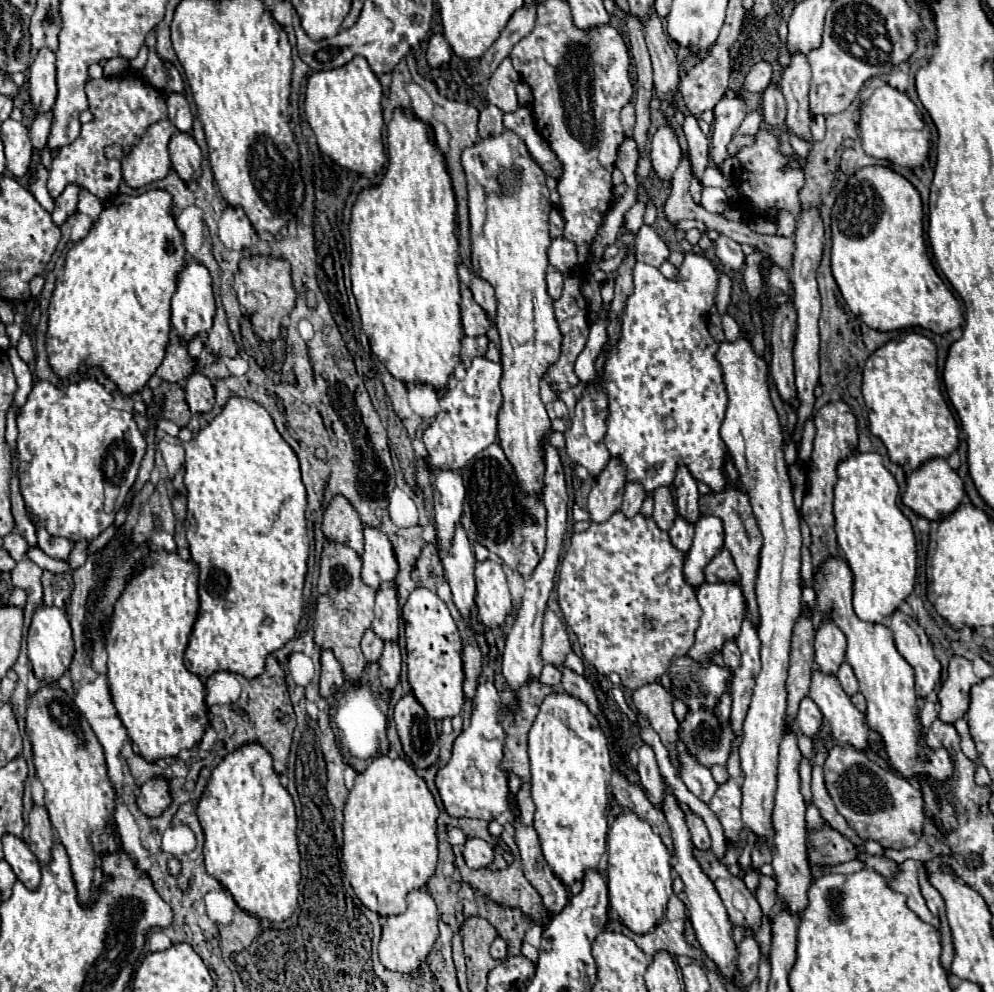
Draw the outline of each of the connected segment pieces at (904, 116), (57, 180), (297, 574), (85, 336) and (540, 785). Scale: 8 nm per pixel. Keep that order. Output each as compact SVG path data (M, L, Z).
M882 85L874 89L868 101L860 107L860 131L862 131L862 147L866 155L874 159L884 159L900 167L920 167L930 149L930 129L922 121L916 111L916 105L908 99L906 93L892 89L890 85Z
M122 75L112 79L90 79L86 85L86 95L90 103L90 111L94 113L94 121L82 125L82 131L74 143L62 147L58 157L52 161L52 169L48 175L48 191L52 197L58 197L68 183L78 183L88 189L92 195L110 199L118 193L118 185L122 181L120 163L116 159L104 157L104 147L108 145L122 145L130 149L138 143L138 139L146 133L146 129L166 117L166 103L160 99L160 93L150 87L144 79L140 81L136 75Z
M240 397L230 399L222 413L192 441L184 443L176 437L166 437L166 441L182 445L186 451L186 539L192 561L200 571L200 611L184 651L186 667L202 679L216 671L230 671L248 679L258 677L264 671L266 657L296 635L302 617L308 535L304 517L306 487L300 479L298 457L278 433L268 411L262 405Z
M162 189L148 191L138 197L120 195L116 201L106 203L90 233L68 251L62 279L56 283L50 299L46 331L48 363L60 379L98 367L110 381L116 383L122 395L134 395L142 391L146 381L162 363L172 329L170 297L176 289L178 269L182 269L186 259L182 233L168 211L170 203L170 193Z
M562 691L548 695L540 705L540 713L528 733L528 755L532 773L532 799L536 805L534 827L540 837L542 855L552 873L564 885L572 885L574 881L582 881L586 871L596 871L600 867L602 855L606 853L612 773L606 737L588 707L580 699Z

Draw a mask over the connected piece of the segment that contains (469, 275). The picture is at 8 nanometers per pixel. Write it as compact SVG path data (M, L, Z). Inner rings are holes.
M464 263L458 265L458 275L460 281L466 283L474 295L474 301L488 313L490 321L494 321L496 315L496 297L494 297L494 289L488 281L484 281L482 277L478 277L474 271L470 271Z

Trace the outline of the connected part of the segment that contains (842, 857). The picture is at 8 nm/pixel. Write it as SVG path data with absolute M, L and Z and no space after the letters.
M826 825L826 829L808 829L808 861L812 867L824 869L830 865L852 861L854 857L854 845L830 825Z

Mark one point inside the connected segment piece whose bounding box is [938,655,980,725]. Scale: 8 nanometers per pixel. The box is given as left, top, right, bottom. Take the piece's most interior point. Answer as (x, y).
(954, 697)

